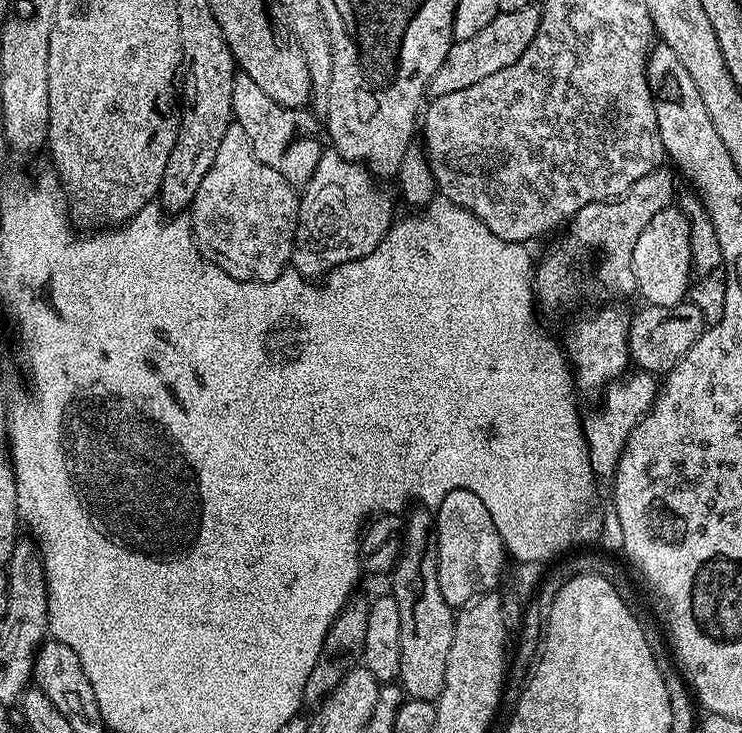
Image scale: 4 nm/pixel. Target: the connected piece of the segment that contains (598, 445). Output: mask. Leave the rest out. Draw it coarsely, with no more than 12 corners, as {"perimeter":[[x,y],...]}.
{"perimeter":[[633,371],[583,417],[597,477],[616,475],[624,441],[652,409],[658,380]]}

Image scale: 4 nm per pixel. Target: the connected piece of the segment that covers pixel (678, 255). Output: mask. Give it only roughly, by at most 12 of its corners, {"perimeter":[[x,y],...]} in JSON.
{"perimeter":[[664,208],[634,242],[636,292],[648,306],[685,303],[690,226]]}

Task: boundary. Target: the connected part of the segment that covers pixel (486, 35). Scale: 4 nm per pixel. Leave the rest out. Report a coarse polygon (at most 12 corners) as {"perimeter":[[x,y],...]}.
{"perimeter":[[541,5],[499,11],[456,40],[431,95],[514,66],[538,34]]}

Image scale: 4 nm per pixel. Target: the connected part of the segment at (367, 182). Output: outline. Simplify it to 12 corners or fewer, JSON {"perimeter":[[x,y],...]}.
{"perimeter":[[328,146],[303,185],[290,264],[320,278],[370,254],[392,200]]}

